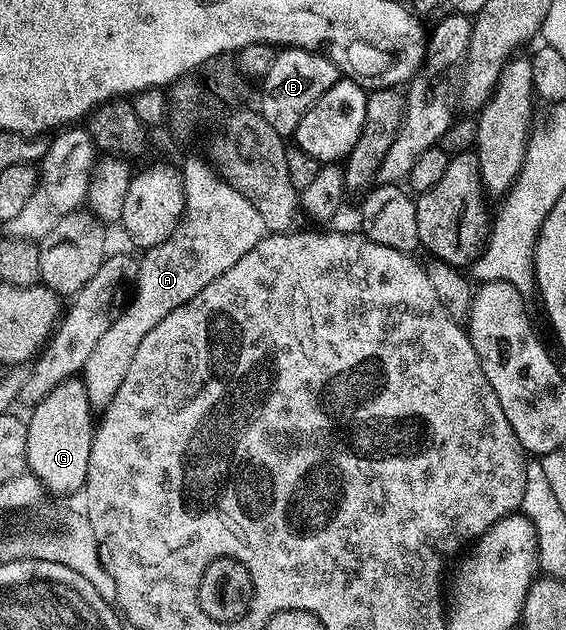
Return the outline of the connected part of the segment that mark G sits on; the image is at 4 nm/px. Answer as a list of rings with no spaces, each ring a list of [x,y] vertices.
[[[71,379],[60,383],[37,405],[29,410],[28,451],[26,467],[47,494],[70,497],[83,492],[88,475],[88,455],[92,451],[92,439],[96,423],[90,419],[92,411],[87,403],[81,380]]]

